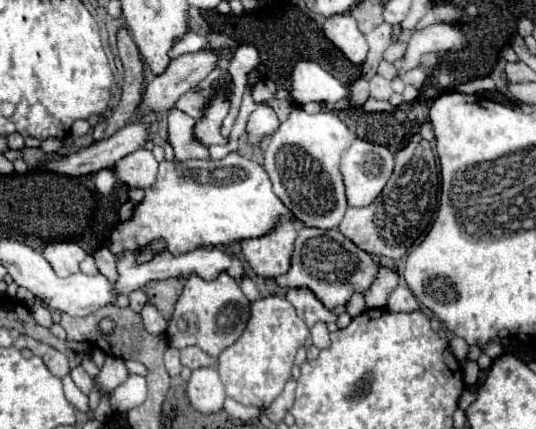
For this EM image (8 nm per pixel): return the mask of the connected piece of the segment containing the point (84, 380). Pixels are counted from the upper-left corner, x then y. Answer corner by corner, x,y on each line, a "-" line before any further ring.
78,366
78,368
74,368
70,374
72,374
72,378
74,378
76,386
78,386
84,394
90,394
90,390
94,388
94,384
92,384
92,378
84,372
84,368
82,368
82,366

